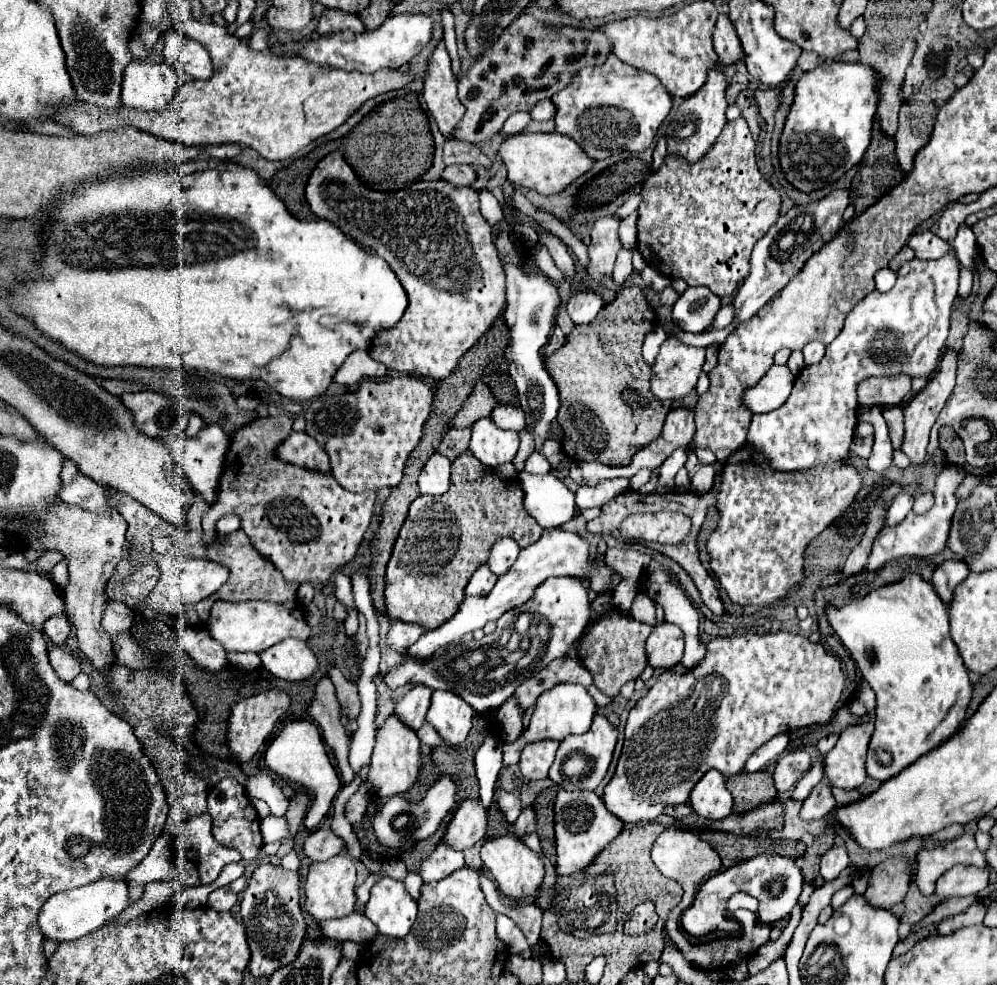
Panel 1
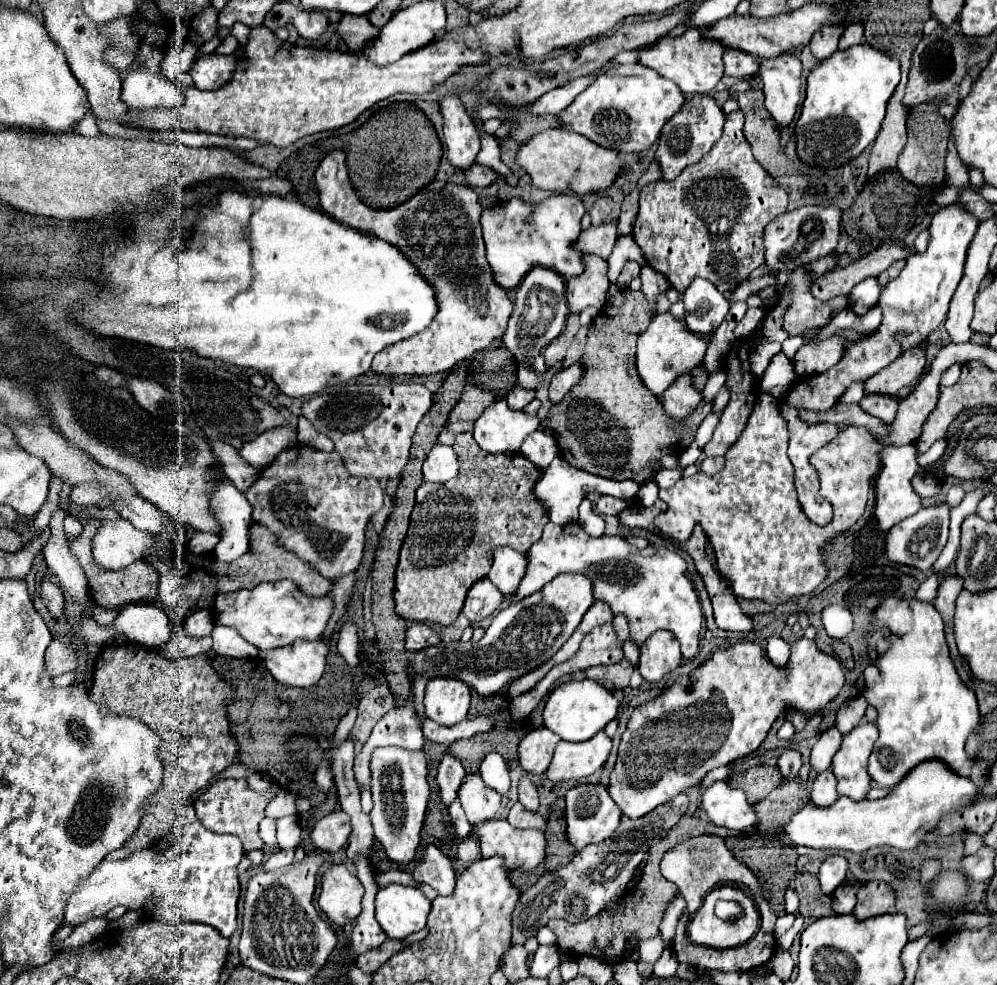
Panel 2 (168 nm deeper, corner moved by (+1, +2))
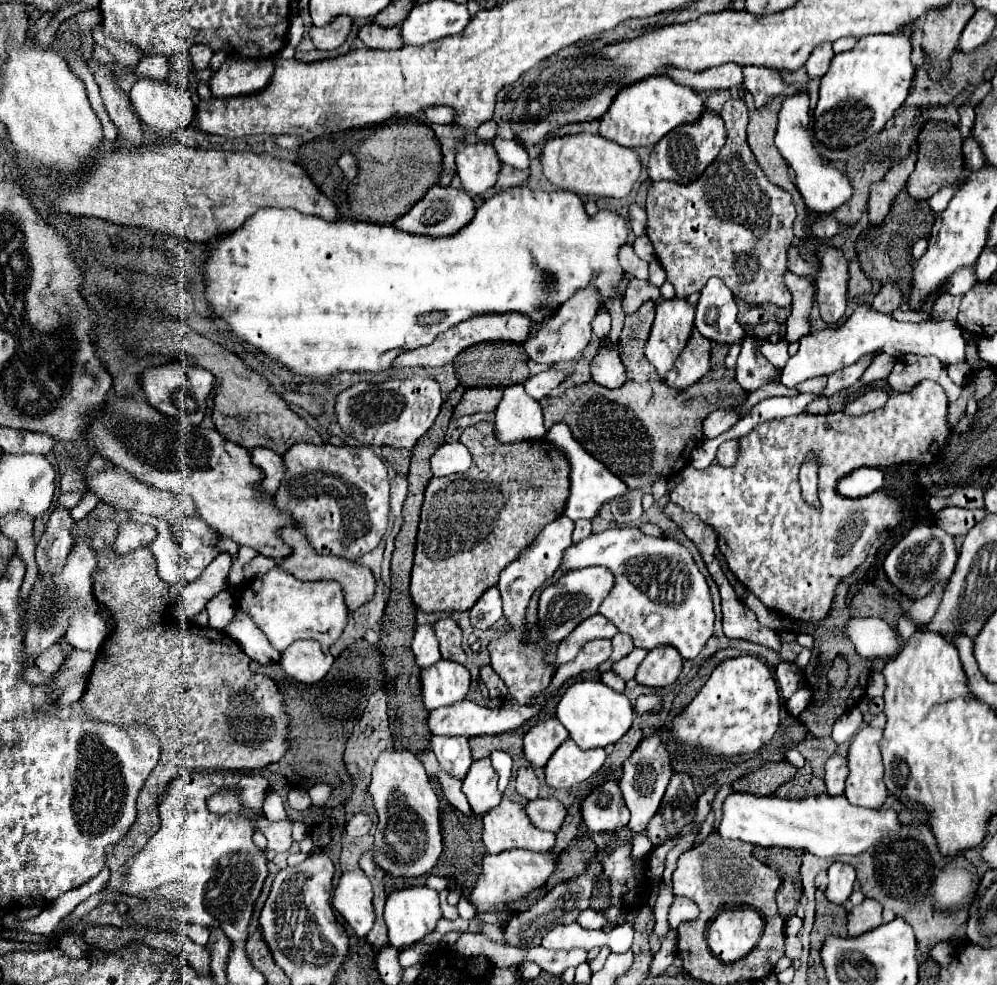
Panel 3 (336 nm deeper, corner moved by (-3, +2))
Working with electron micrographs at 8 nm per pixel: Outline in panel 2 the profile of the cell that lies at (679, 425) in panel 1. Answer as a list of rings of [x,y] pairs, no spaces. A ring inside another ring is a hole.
[[[686,375],[684,379],[678,379],[674,383],[674,387],[668,387],[668,391],[664,391],[662,395],[662,405],[664,411],[674,419],[674,421],[684,421],[690,413],[696,411],[696,407],[700,405],[702,395],[692,387],[690,375]]]

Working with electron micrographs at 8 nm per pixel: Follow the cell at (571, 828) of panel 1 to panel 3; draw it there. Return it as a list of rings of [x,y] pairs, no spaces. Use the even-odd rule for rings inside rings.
[[[606,781],[582,803],[582,817],[590,831],[620,831],[630,821],[630,811],[620,795],[618,781]]]

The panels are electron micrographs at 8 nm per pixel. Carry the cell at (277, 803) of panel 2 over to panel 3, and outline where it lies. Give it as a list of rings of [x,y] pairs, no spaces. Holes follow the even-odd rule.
[[[290,789],[290,793],[288,793],[288,805],[294,811],[306,811],[312,805],[308,791],[306,789]]]

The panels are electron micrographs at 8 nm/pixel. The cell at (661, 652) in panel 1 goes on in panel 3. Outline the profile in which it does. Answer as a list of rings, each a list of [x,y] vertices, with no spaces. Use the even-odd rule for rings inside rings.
[[[656,647],[648,651],[634,679],[646,687],[668,687],[678,679],[680,671],[682,671],[680,653],[674,647]]]

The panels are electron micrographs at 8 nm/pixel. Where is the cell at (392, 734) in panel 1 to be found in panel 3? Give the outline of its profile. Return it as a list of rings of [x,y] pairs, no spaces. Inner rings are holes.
[[[384,751],[374,765],[370,795],[378,813],[378,831],[374,835],[374,863],[390,877],[420,877],[428,873],[442,853],[440,801],[430,787],[424,765],[408,751]]]

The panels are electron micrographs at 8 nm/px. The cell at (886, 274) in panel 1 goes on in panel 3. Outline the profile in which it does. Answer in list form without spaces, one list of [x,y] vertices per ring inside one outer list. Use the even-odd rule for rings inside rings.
[[[858,305],[854,315],[838,329],[822,329],[810,331],[798,341],[800,349],[794,357],[788,359],[786,367],[782,369],[780,381],[786,387],[796,387],[798,383],[818,377],[818,375],[832,375],[852,363],[856,363],[862,355],[872,353],[876,349],[884,349],[884,353],[898,357],[906,353],[918,355],[936,355],[944,365],[954,365],[964,361],[966,341],[962,337],[962,329],[956,321],[924,321],[924,323],[900,323],[892,317],[876,313],[870,305]]]

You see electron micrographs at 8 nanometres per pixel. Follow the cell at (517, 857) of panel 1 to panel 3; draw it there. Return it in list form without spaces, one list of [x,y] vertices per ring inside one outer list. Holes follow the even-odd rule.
[[[504,797],[502,803],[490,809],[484,817],[484,845],[490,855],[510,849],[550,851],[556,835],[540,831],[532,825],[524,805]]]

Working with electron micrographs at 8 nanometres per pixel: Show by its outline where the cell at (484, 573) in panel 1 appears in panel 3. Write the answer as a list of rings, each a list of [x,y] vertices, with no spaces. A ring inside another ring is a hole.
[[[490,587],[470,609],[470,621],[476,629],[490,629],[500,621],[500,617],[502,617],[500,593],[496,587]]]

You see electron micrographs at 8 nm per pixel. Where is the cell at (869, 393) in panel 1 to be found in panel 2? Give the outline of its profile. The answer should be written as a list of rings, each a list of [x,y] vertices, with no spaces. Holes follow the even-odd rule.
[[[922,347],[908,349],[894,363],[890,363],[890,367],[864,381],[864,391],[894,397],[898,395],[900,389],[914,385],[920,379],[924,365],[926,365],[924,349]]]

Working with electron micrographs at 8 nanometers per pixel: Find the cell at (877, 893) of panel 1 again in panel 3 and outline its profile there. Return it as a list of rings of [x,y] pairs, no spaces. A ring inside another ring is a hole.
[[[864,899],[858,907],[848,907],[848,937],[858,937],[882,925],[882,907],[874,899]]]

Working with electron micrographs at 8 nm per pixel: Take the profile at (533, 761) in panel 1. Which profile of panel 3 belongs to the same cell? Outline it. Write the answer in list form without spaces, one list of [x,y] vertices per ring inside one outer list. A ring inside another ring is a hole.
[[[556,717],[540,721],[524,735],[524,755],[534,767],[544,767],[564,739],[568,739],[568,731]]]

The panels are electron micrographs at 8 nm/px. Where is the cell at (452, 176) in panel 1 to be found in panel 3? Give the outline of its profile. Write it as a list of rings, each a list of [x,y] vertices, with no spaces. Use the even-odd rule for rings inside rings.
[[[504,165],[500,175],[498,175],[498,181],[496,181],[496,191],[502,191],[502,189],[508,189],[512,185],[522,185],[530,175],[530,169],[514,169],[510,165]]]

